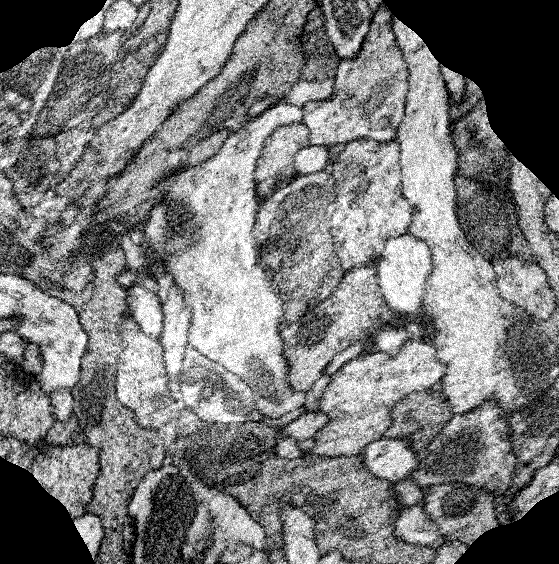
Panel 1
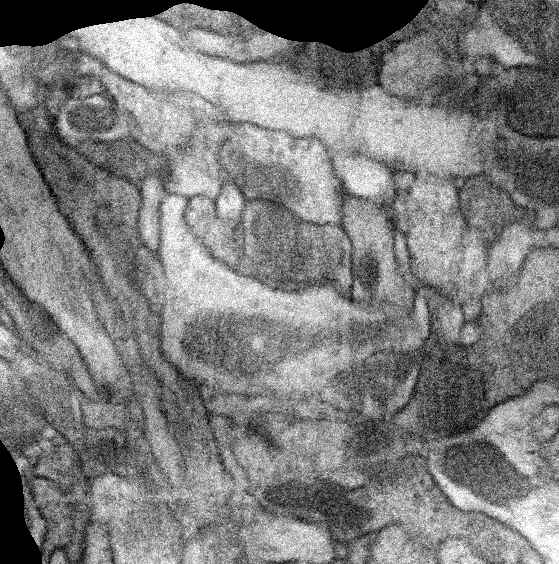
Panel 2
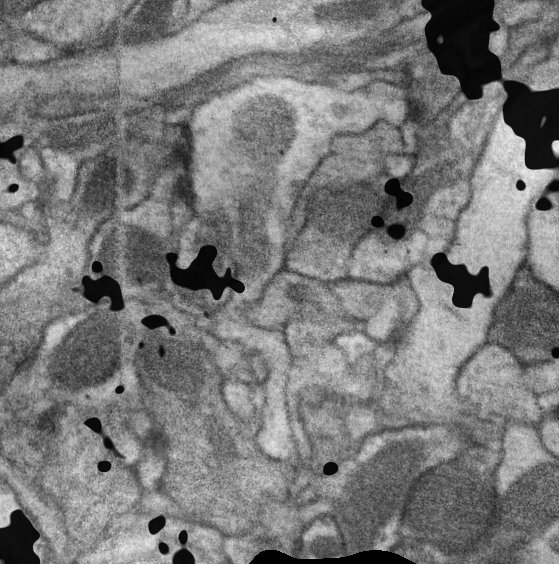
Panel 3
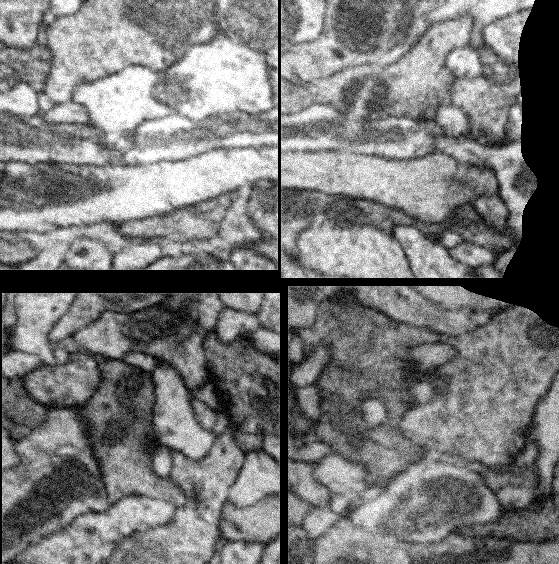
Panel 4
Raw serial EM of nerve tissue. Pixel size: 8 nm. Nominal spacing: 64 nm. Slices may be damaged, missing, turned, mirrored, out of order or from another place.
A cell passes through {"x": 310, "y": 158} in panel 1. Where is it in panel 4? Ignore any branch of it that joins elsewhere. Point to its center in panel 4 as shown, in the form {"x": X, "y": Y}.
{"x": 63, "y": 2}

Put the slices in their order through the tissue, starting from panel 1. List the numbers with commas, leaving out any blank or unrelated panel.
1, 2, 3, 4

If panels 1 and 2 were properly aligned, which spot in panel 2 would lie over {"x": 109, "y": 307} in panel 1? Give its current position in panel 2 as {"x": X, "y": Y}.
{"x": 261, "y": 464}

